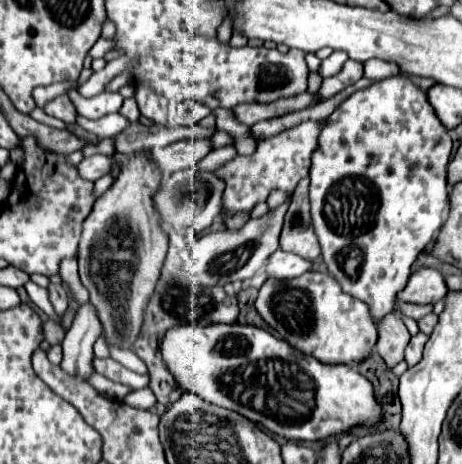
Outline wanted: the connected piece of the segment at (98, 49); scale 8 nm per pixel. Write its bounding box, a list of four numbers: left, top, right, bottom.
[89,36,115,58]

